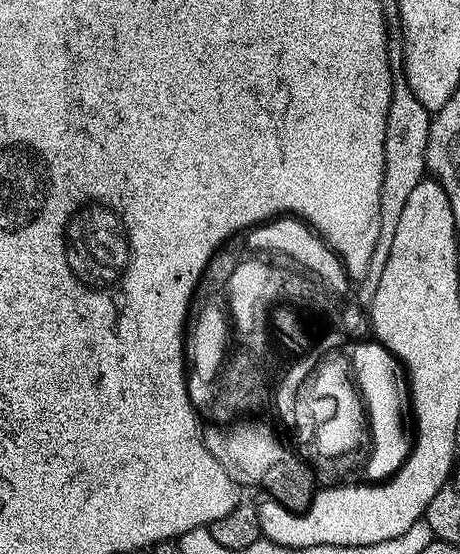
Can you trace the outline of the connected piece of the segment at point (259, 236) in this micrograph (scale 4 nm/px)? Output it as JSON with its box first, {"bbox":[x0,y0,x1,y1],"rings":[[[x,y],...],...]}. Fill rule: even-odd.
{"bbox":[244,215,350,293],"rings":[[[281,215],[267,223],[251,227],[245,233],[244,238],[246,238],[246,244],[250,248],[249,251],[283,254],[293,263],[303,266],[318,277],[329,286],[333,293],[344,292],[350,285],[350,279],[343,268],[343,262],[348,259],[342,258],[342,250],[335,248],[334,242],[329,242],[326,239],[325,232],[321,227],[318,227],[318,221],[315,218],[309,218],[307,222],[303,222],[301,218],[296,218],[293,215]]]}

